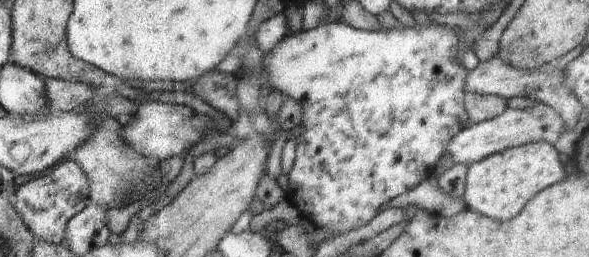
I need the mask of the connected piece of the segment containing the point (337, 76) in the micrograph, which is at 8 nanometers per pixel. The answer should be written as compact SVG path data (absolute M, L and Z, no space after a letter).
M338 20L332 23L321 23L311 30L300 30L288 33L269 53L265 53L259 61L259 73L257 81L260 87L269 85L271 91L279 91L283 97L293 97L299 107L303 108L302 123L299 123L294 135L297 139L296 158L288 173L289 187L293 188L293 201L295 207L300 211L302 217L309 220L317 230L324 233L335 233L343 235L347 231L359 229L367 225L379 208L391 199L403 195L410 189L415 189L422 179L433 173L436 165L451 143L451 139L464 127L471 124L468 113L464 106L465 77L467 70L461 66L461 51L465 49L466 42L464 34L449 27L439 24L418 25L416 27L399 27L399 29L381 29L381 31L363 31L347 25Z

